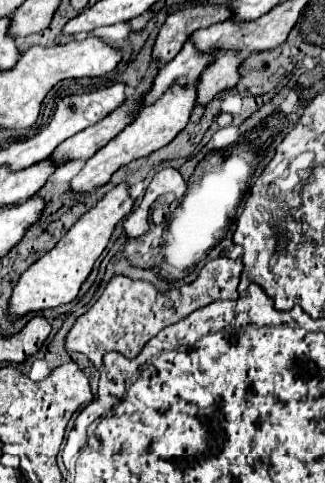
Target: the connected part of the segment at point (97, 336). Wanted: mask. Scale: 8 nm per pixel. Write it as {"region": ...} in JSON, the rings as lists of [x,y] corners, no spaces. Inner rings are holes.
{"region":[[[222,253],[218,259],[208,261],[194,283],[170,289],[158,289],[150,281],[130,279],[126,275],[114,275],[100,299],[76,319],[72,329],[66,335],[68,353],[84,353],[96,367],[102,365],[102,357],[108,351],[118,351],[124,357],[136,357],[142,347],[158,335],[166,325],[172,325],[192,311],[208,305],[208,299],[236,299],[238,297],[238,279],[242,273],[242,259],[230,259],[228,253]]]}

